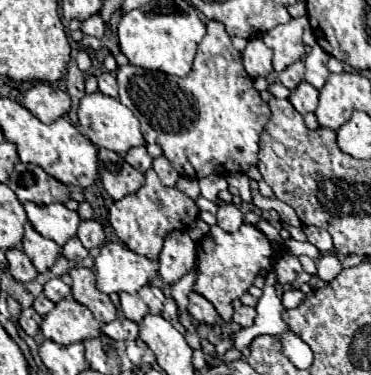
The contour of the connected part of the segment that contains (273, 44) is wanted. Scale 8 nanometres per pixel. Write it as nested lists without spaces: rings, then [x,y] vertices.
[[[307,16],[291,18],[287,24],[279,24],[263,36],[263,42],[273,50],[273,68],[275,72],[285,70],[289,64],[297,62],[305,54],[303,30],[307,24]]]

